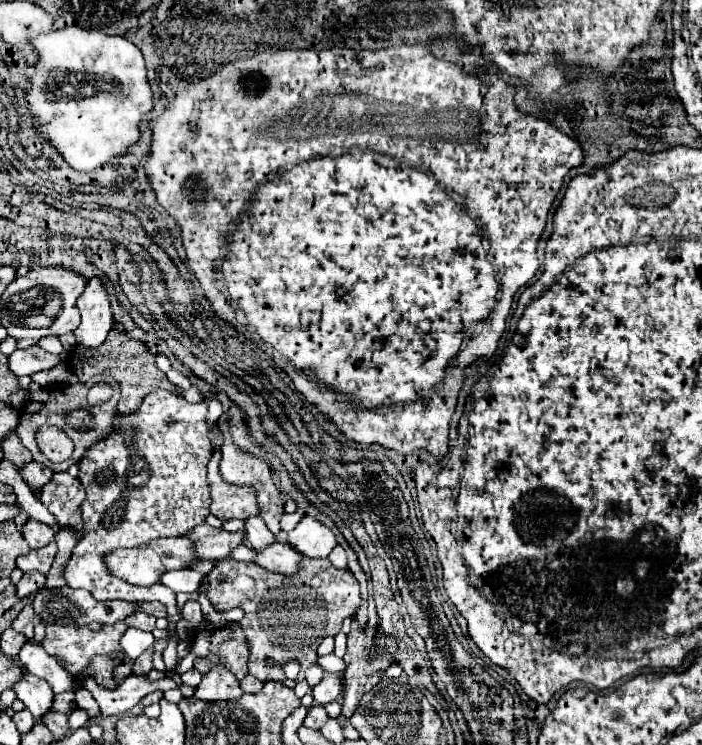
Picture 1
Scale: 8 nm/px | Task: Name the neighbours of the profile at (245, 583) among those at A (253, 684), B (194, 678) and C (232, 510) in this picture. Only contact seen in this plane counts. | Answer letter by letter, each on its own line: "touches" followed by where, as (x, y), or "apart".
A: touches (255, 677)
B: apart
C: apart

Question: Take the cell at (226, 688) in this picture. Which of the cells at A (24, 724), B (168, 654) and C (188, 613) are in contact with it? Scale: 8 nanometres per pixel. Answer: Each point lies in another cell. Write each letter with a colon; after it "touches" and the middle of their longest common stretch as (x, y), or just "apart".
A: apart
B: apart
C: apart

